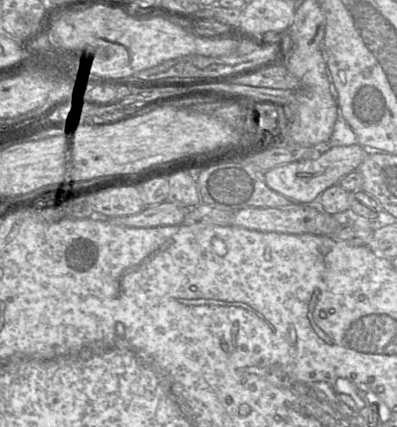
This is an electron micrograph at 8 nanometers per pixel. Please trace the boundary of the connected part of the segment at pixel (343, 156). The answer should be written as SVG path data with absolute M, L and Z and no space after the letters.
M359 144L322 149L322 153L317 159L291 162L266 171L265 182L268 187L287 197L292 203L309 204L324 190L338 184L343 176L357 170L368 155L368 151Z

